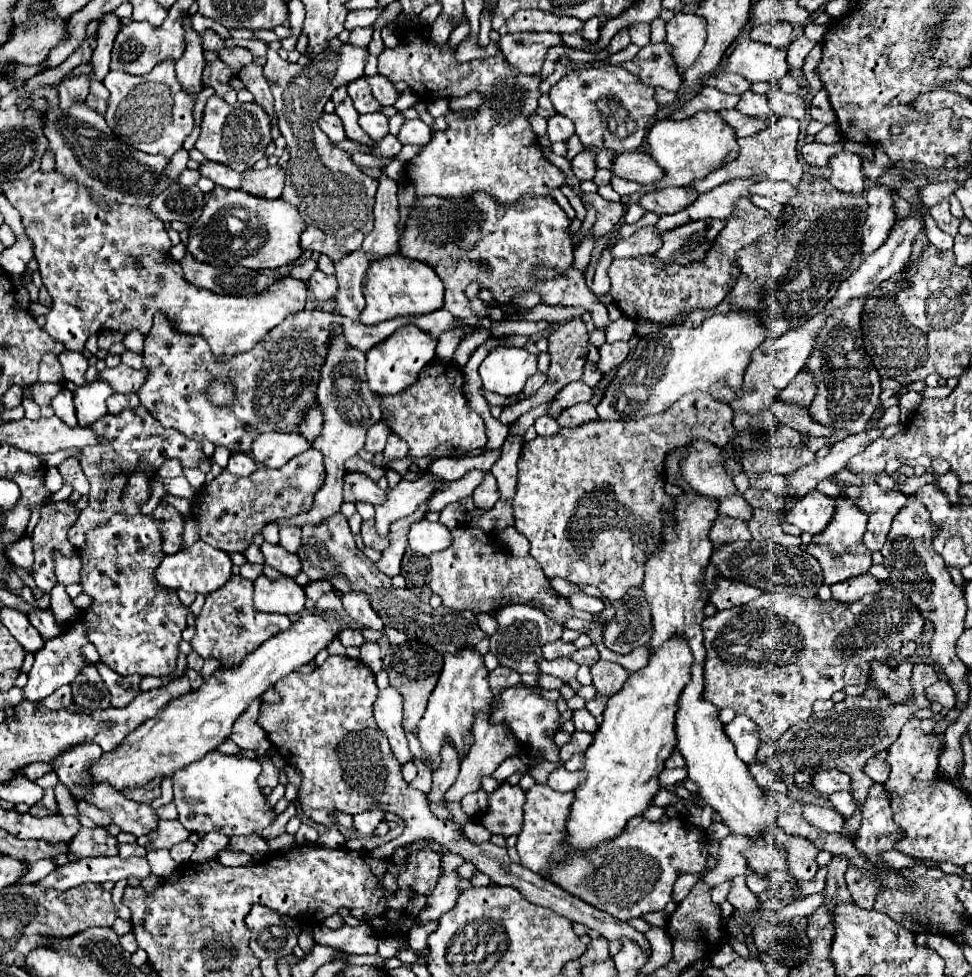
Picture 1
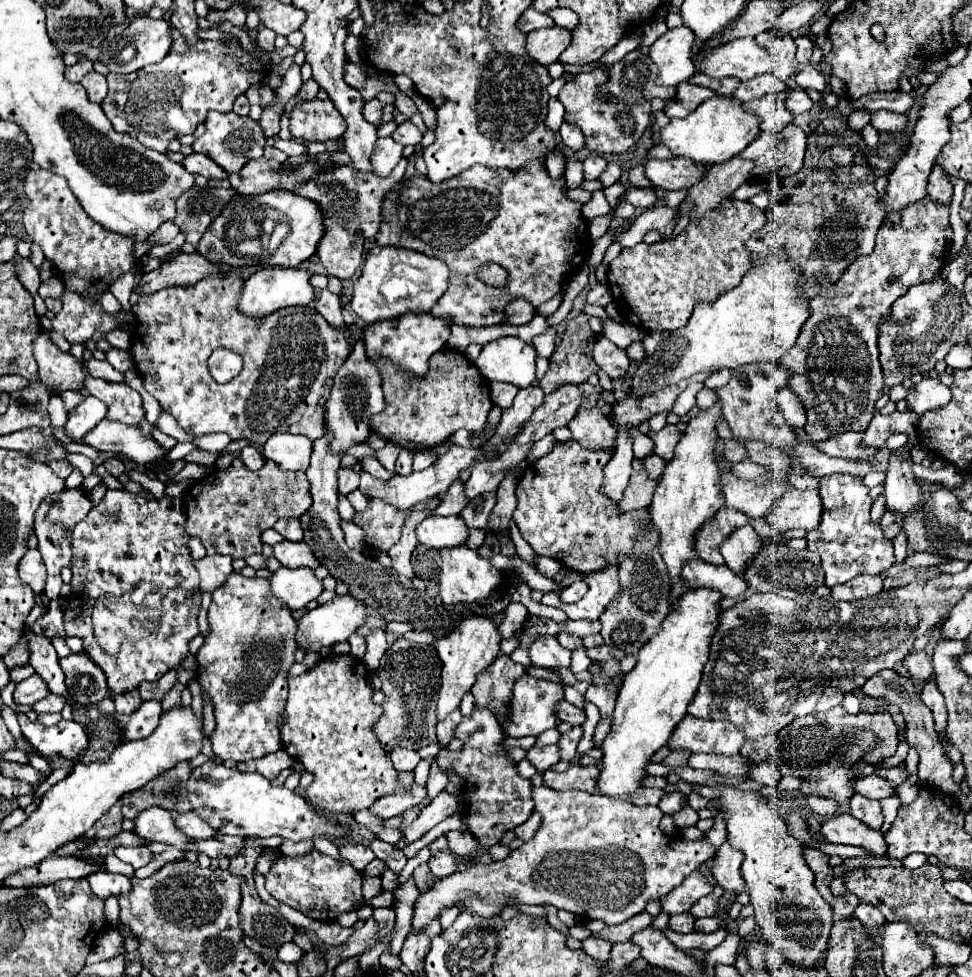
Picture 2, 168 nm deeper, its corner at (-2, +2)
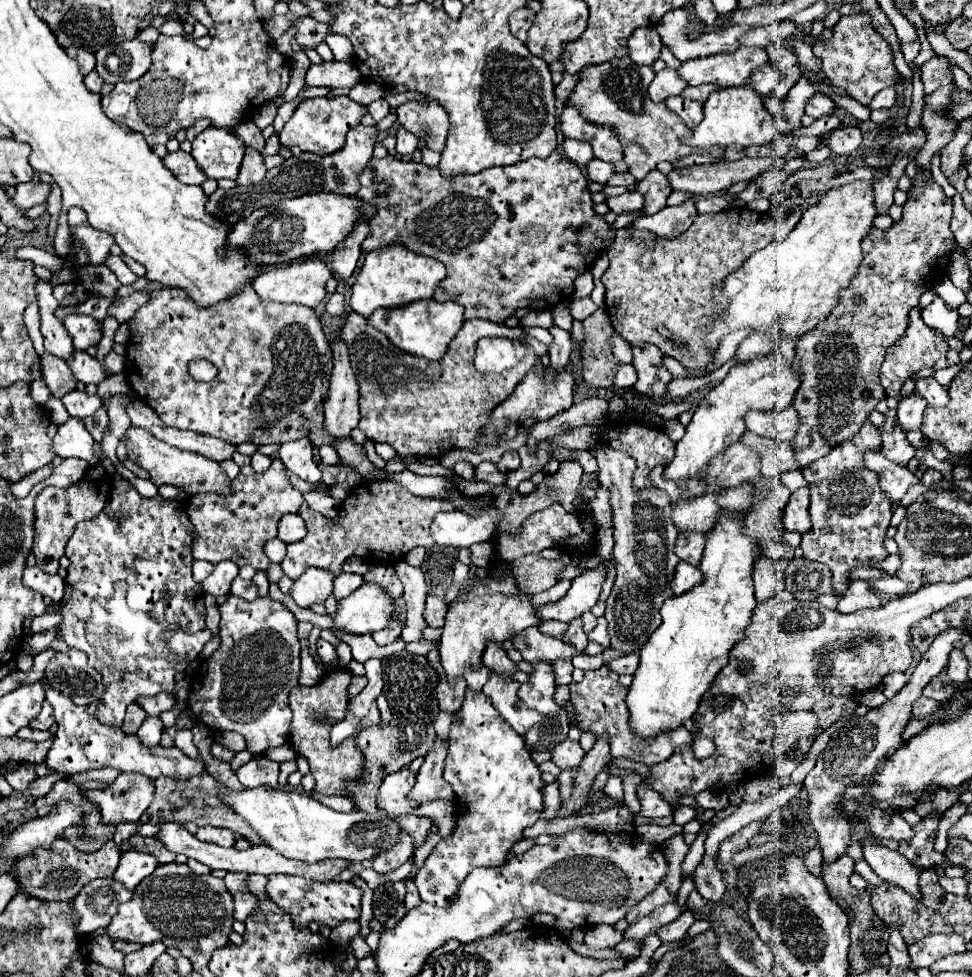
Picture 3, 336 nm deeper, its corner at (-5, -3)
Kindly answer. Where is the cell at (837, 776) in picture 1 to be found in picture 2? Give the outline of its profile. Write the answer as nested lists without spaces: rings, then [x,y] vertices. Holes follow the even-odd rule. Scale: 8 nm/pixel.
[[[865,775],[861,779],[855,779],[855,793],[867,799],[883,799],[895,795],[895,787],[877,775]]]

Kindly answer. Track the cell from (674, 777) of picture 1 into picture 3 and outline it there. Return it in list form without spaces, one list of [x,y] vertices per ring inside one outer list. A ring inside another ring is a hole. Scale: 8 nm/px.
[[[642,784],[638,786],[638,798],[642,804],[642,816],[648,818],[666,818],[674,814],[674,808],[670,808],[668,802],[662,800],[662,796],[658,792],[654,792],[652,788],[644,788]]]

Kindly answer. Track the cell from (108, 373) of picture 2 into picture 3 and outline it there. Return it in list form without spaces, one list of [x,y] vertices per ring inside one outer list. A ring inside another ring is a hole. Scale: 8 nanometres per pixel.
[[[74,350],[72,356],[66,358],[66,362],[70,364],[70,370],[74,372],[76,380],[80,380],[84,384],[100,384],[106,378],[100,362],[94,356],[90,356],[88,352]]]

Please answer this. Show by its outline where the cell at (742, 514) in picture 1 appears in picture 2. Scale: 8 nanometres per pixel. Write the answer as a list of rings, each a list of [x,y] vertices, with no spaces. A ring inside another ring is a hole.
[[[721,507],[715,515],[715,519],[711,523],[707,523],[707,527],[703,527],[695,539],[695,549],[699,559],[713,563],[715,561],[723,561],[721,553],[719,553],[719,545],[721,541],[735,529],[735,527],[743,527],[749,523],[749,517],[743,515],[741,511],[735,511],[733,507]]]

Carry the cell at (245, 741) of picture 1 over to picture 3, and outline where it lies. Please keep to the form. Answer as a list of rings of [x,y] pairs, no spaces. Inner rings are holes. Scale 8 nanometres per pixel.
[[[228,596],[220,606],[220,646],[218,650],[202,664],[198,678],[190,690],[188,710],[192,716],[210,728],[212,732],[234,730],[242,734],[248,742],[248,750],[254,756],[260,756],[266,748],[282,746],[288,738],[288,726],[292,712],[288,706],[288,694],[298,684],[300,676],[300,642],[296,636],[296,618],[280,602],[266,598],[256,598],[252,602],[238,596]]]

